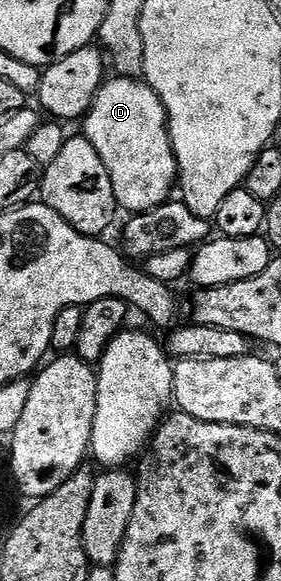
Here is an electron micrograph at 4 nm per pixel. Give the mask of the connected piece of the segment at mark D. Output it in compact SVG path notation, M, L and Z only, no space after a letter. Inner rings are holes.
M111 78L100 87L91 102L91 108L86 116L82 117L82 135L101 154L101 162L105 162L105 170L109 170L109 178L113 182L113 194L116 205L123 208L127 214L148 212L159 204L168 203L167 196L177 184L177 169L175 155L171 145L171 135L167 129L167 111L163 108L161 98L145 82L135 78Z

